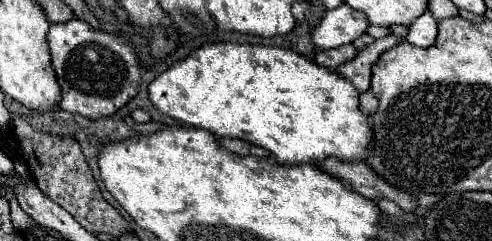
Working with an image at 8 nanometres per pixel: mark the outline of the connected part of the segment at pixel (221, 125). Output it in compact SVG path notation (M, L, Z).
M210 43L204 45L196 51L192 51L184 61L174 63L170 69L166 69L160 77L156 77L150 83L150 101L166 115L182 121L184 125L190 127L198 127L198 129L206 129L216 137L232 137L232 139L242 139L246 143L264 147L268 151L272 151L272 155L276 157L278 163L290 163L290 165L302 165L302 163L310 163L310 165L320 165L320 161L328 159L328 157L336 157L340 161L364 161L366 159L366 151L372 147L372 127L368 121L368 113L364 113L360 109L360 93L358 89L342 75L338 75L336 71L316 65L312 59L290 51L290 49L282 49L282 47L266 47L266 45L236 45L236 43Z

